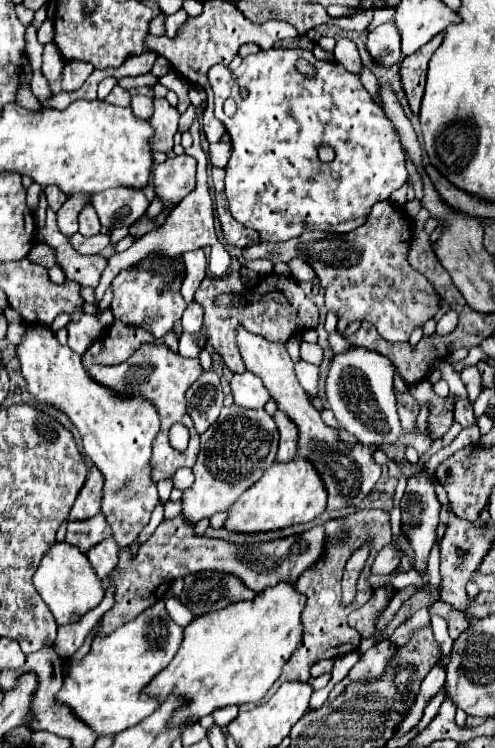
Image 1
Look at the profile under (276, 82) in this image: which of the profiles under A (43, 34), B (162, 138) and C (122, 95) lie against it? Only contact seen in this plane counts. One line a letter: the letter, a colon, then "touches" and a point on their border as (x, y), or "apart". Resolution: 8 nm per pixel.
A: apart
B: apart
C: apart

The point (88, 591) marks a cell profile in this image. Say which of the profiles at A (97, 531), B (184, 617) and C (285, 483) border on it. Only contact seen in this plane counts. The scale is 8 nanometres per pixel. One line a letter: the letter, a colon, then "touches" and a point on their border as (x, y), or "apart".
A: touches (75, 546)
B: apart
C: apart

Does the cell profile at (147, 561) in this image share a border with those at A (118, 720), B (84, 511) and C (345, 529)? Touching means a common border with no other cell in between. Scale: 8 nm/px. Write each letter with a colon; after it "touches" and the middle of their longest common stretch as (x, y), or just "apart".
A: touches (128, 621)
B: apart
C: touches (318, 558)

